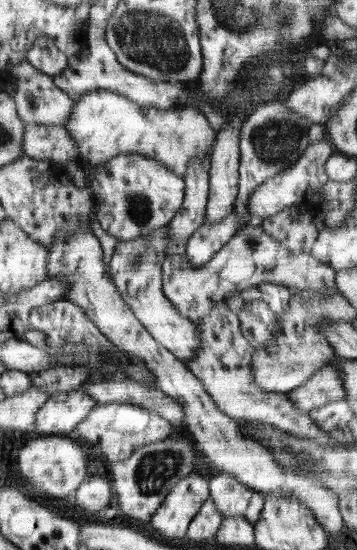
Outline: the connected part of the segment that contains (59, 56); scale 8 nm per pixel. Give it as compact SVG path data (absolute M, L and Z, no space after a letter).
M43 35L35 41L28 58L37 70L41 70L41 72L45 72L51 77L63 72L68 66L67 63L69 63L67 55L51 39L47 39Z

